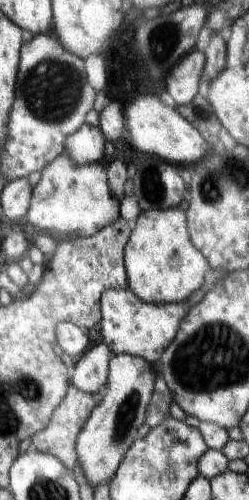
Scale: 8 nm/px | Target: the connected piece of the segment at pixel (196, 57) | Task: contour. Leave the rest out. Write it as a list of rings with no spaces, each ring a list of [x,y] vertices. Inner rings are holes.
[[[198,50],[190,51],[172,67],[172,72],[166,76],[166,88],[176,105],[192,103],[196,98],[202,70],[205,70],[204,54]]]

